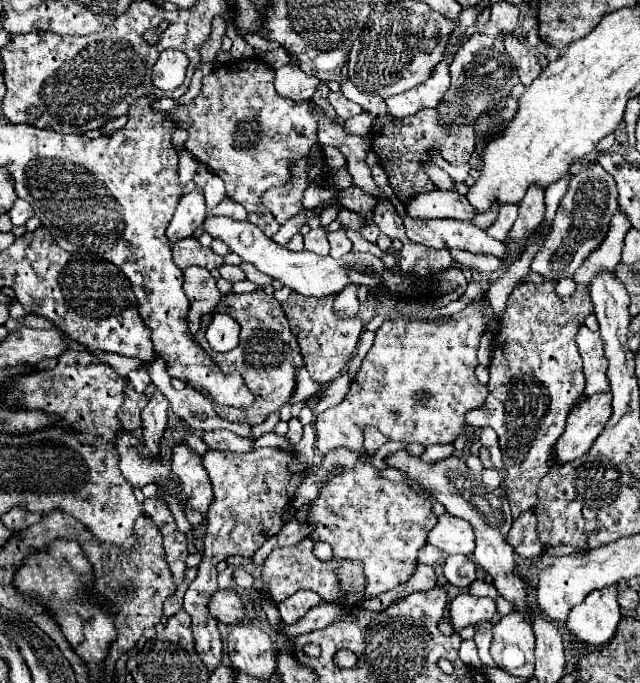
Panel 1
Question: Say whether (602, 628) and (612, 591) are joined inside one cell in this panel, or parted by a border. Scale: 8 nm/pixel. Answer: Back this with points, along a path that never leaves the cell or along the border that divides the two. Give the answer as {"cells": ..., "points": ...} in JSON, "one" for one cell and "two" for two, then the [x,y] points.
{"cells":"one","points":[[606,622],[614,607]]}

